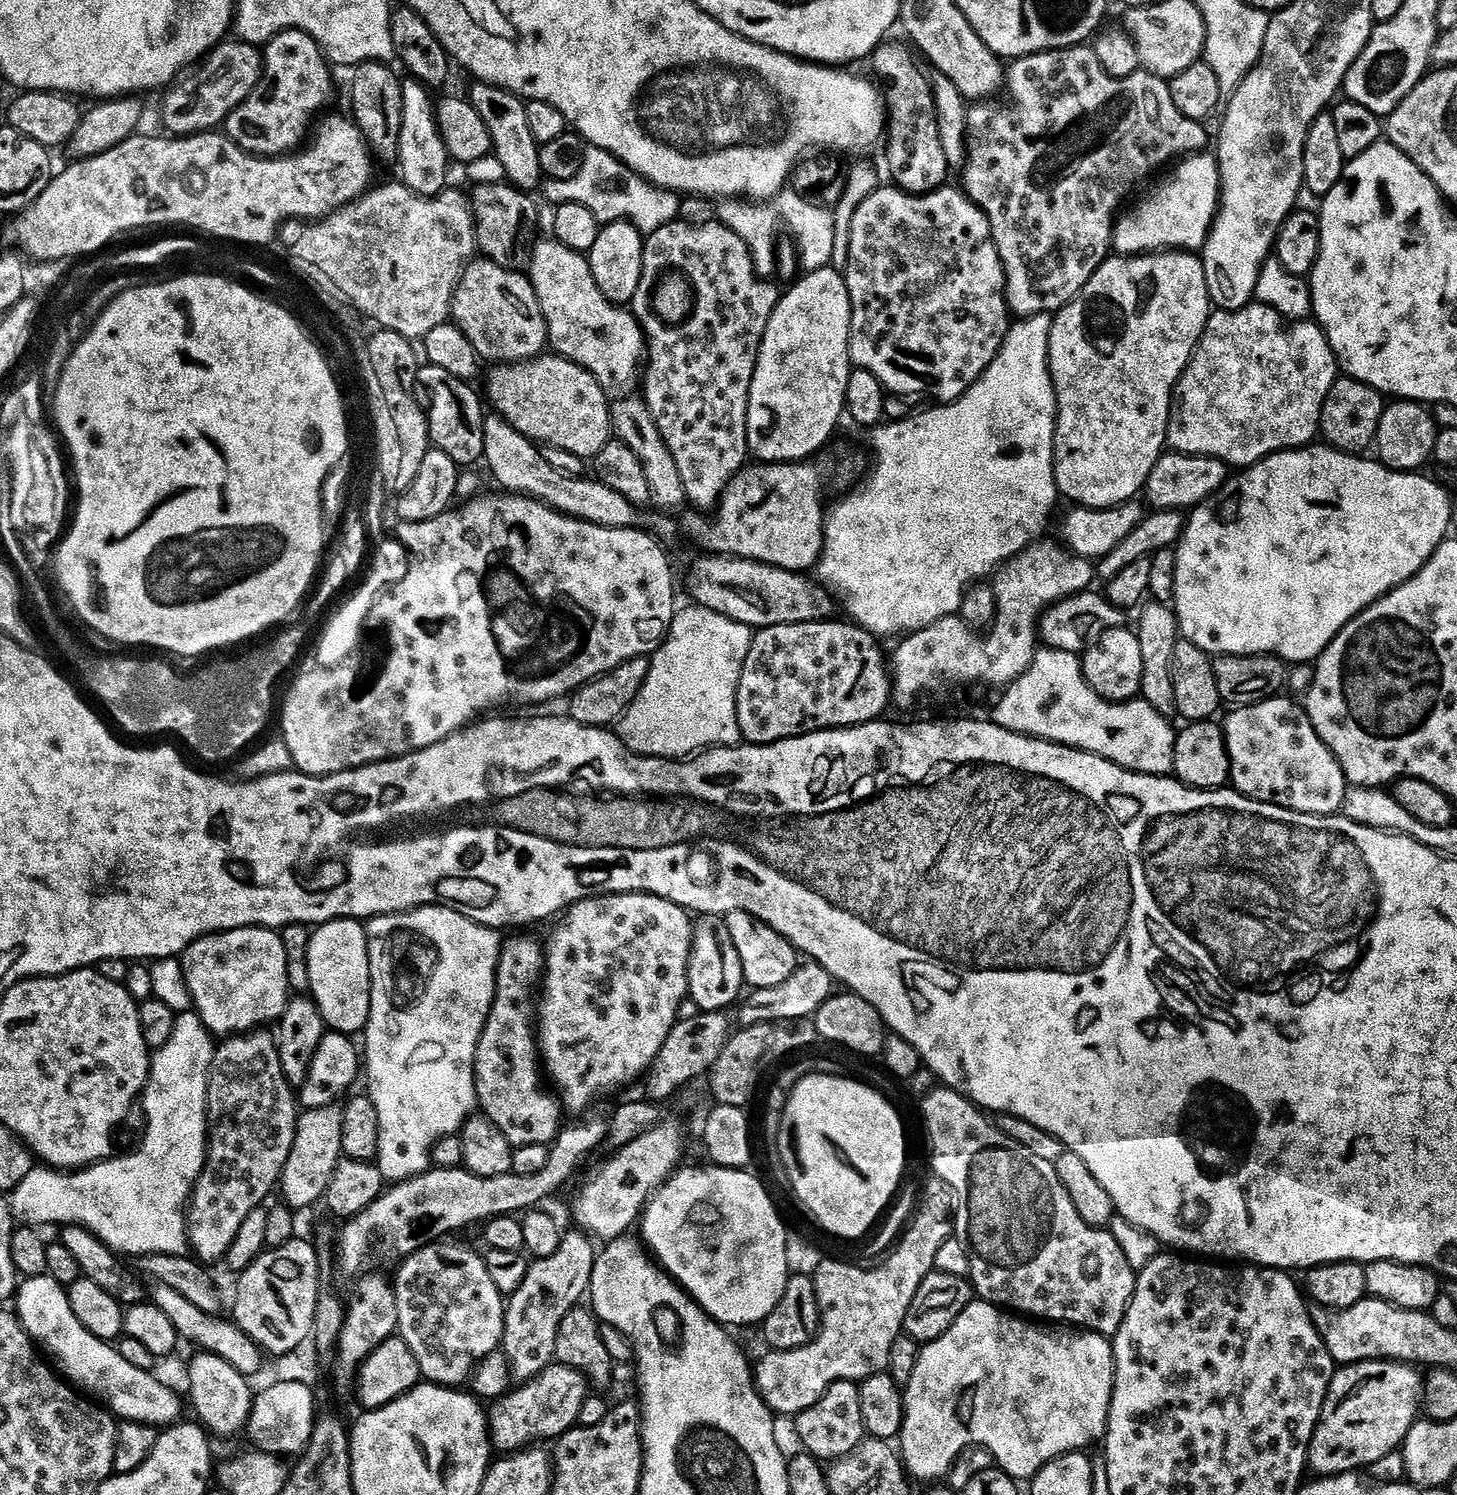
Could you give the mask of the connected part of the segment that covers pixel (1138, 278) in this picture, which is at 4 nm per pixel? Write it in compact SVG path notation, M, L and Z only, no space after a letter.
M1165 250L1159 254L1145 254L1143 256L1121 256L1109 259L1107 263L1100 268L1098 275L1094 280L1095 287L1099 293L1108 300L1102 310L1118 310L1118 318L1110 320L1110 314L1106 318L1096 318L1092 324L1088 324L1088 330L1102 330L1102 346L1106 346L1105 352L1101 354L1104 364L1100 368L1092 368L1092 376L1100 376L1100 380L1108 380L1100 392L1112 392L1112 404L1104 404L1104 396L1088 396L1088 404L1064 404L1064 411L1058 416L1058 467L1056 469L1056 478L1059 481L1058 488L1061 493L1064 492L1070 499L1076 500L1077 505L1088 509L1114 509L1121 504L1126 504L1137 499L1145 491L1146 485L1152 478L1152 472L1156 468L1156 463L1160 457L1165 455L1164 439L1169 439L1170 424L1168 428L1168 415L1174 412L1174 393L1181 383L1184 371L1190 367L1190 361L1205 335L1206 329L1210 324L1210 317L1213 315L1214 297L1208 290L1206 282L1206 270L1204 269L1203 259L1199 255L1183 250Z

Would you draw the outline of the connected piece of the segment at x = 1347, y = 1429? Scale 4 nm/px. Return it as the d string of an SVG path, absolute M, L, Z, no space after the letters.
M1378 1360L1351 1365L1347 1372L1350 1379L1364 1381L1331 1405L1308 1443L1307 1467L1311 1471L1313 1468L1320 1478L1356 1474L1361 1471L1359 1468L1386 1459L1403 1445L1422 1412L1422 1384L1420 1388L1420 1376L1416 1373L1419 1371L1413 1365Z

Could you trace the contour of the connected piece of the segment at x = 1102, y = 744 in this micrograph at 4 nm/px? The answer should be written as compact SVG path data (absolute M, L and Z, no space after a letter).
M1056 652L1055 657L1068 664L1068 672L1056 680L1056 712L1050 728L1051 744L1064 744L1092 752L1104 760L1113 760L1131 772L1145 776L1168 776L1176 759L1177 733L1157 709L1133 698L1127 702L1105 700L1088 685L1081 657L1074 652Z

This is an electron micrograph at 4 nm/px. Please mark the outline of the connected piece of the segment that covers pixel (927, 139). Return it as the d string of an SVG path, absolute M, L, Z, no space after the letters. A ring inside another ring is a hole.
M883 41L870 56L875 72L887 74L886 78L891 83L890 88L884 92L886 162L894 178L893 183L902 192L907 195L924 195L943 187L947 183L947 176L950 176L940 142L933 87L916 66L909 45L905 41L890 41ZM912 184L924 184L924 188L912 188Z

